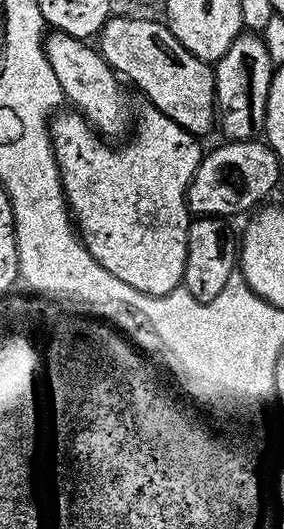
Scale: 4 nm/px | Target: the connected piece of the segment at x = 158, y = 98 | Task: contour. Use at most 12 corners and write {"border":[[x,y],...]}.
{"border":[[109,17],[99,52],[174,124],[218,118],[215,69],[152,18]]}

